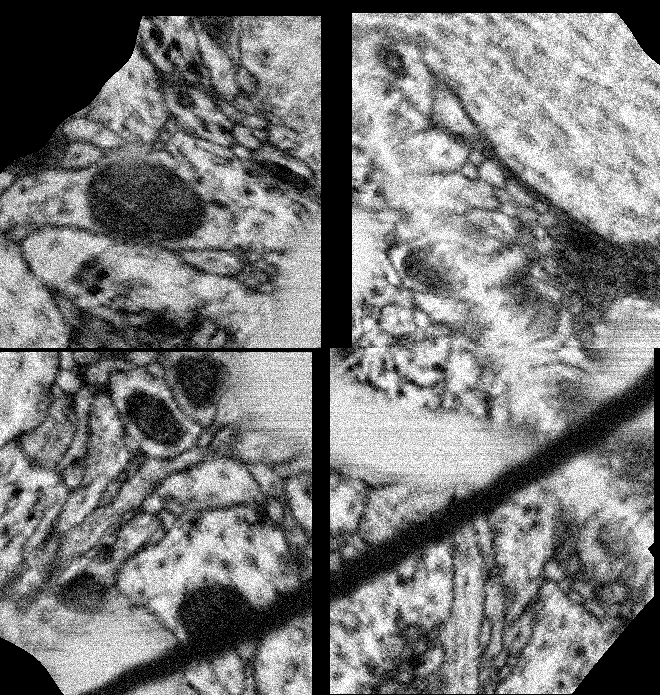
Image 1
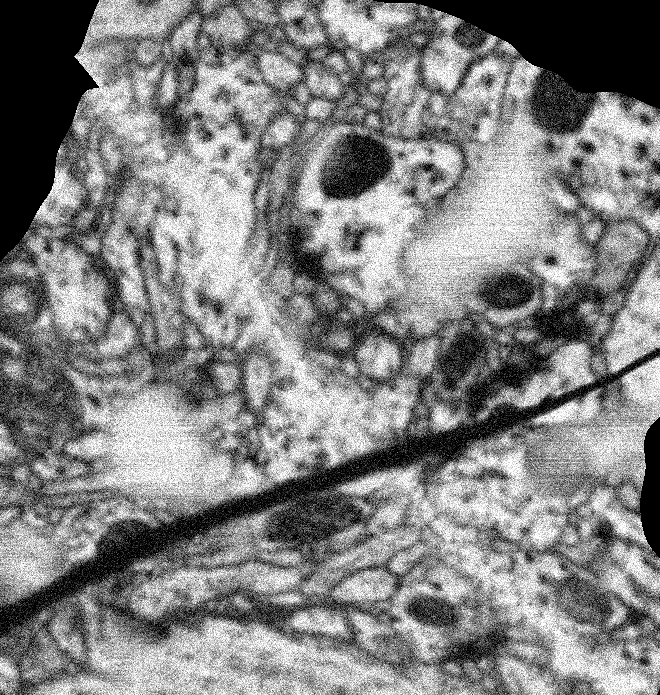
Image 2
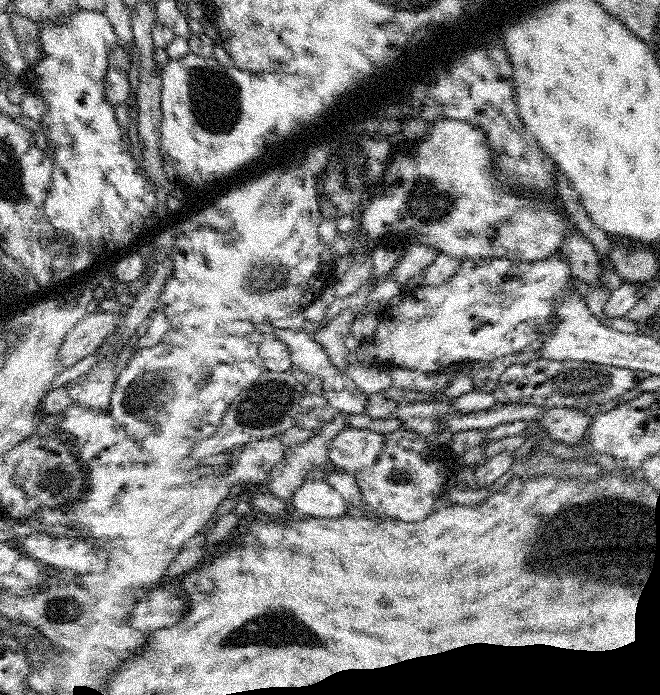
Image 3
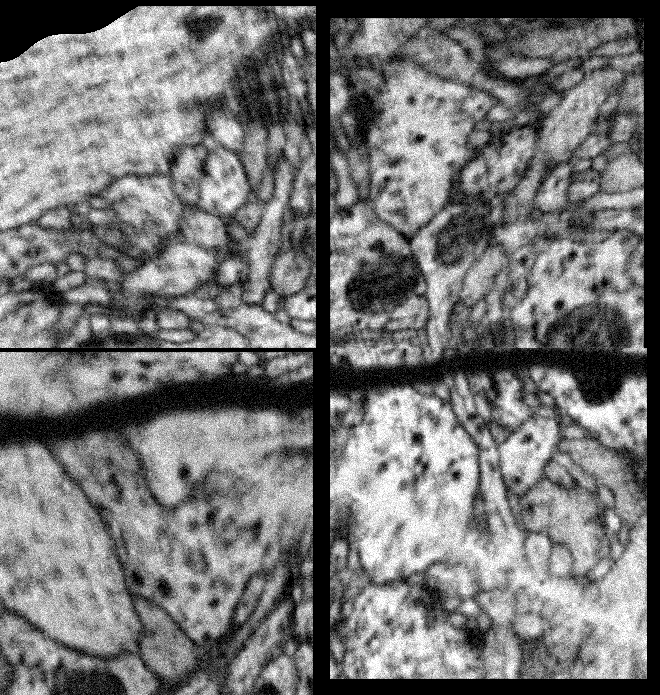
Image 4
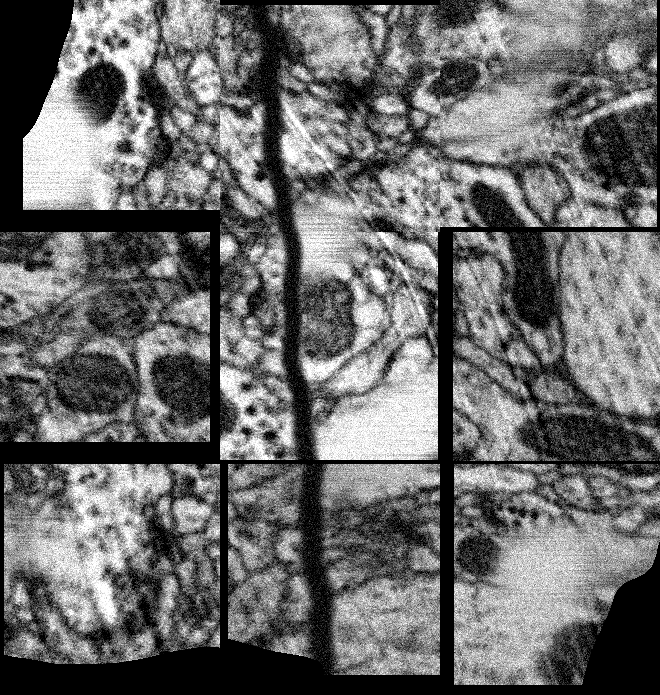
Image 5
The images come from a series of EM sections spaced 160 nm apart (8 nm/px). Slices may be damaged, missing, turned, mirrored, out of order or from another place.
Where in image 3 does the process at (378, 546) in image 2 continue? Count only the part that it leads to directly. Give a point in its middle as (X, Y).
(285, 479)

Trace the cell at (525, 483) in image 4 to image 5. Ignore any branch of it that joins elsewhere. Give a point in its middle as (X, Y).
(205, 80)

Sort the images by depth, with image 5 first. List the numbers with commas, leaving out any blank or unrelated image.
5, 4, 3, 2, 1

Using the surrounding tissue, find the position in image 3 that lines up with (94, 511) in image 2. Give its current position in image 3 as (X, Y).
(1, 456)

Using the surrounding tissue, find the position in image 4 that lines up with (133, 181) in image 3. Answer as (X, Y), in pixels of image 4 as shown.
(481, 405)

